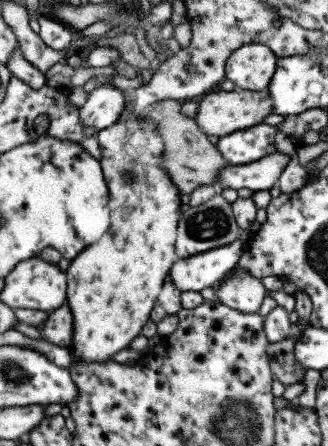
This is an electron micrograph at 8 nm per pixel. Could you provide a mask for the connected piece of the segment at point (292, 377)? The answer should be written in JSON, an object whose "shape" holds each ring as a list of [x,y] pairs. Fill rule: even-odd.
{"shape":[[[299,318],[294,334],[282,342],[269,342],[269,346],[266,348],[270,370],[273,376],[284,385],[302,383],[302,378],[306,374],[307,368],[296,361],[294,346],[298,342],[298,336],[308,328],[311,328],[309,320]]]}

